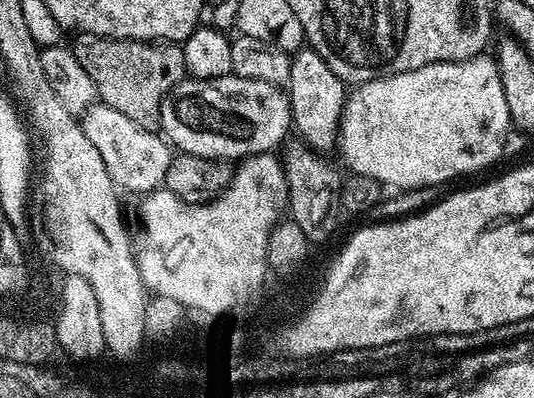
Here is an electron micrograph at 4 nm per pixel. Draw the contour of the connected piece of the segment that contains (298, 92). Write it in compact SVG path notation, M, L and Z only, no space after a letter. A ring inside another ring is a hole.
M300 48L291 54L289 80L285 84L291 99L291 120L298 137L320 152L334 151L339 136L339 121L348 87L316 50Z

